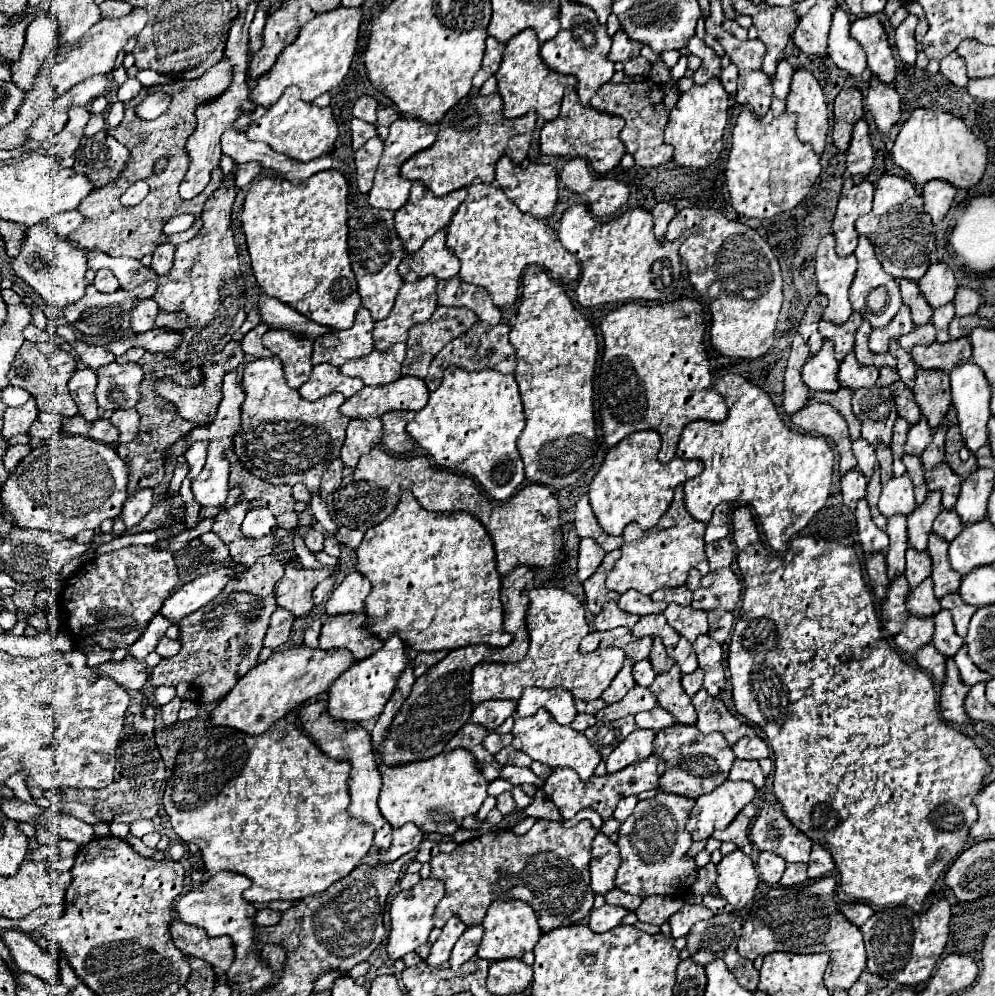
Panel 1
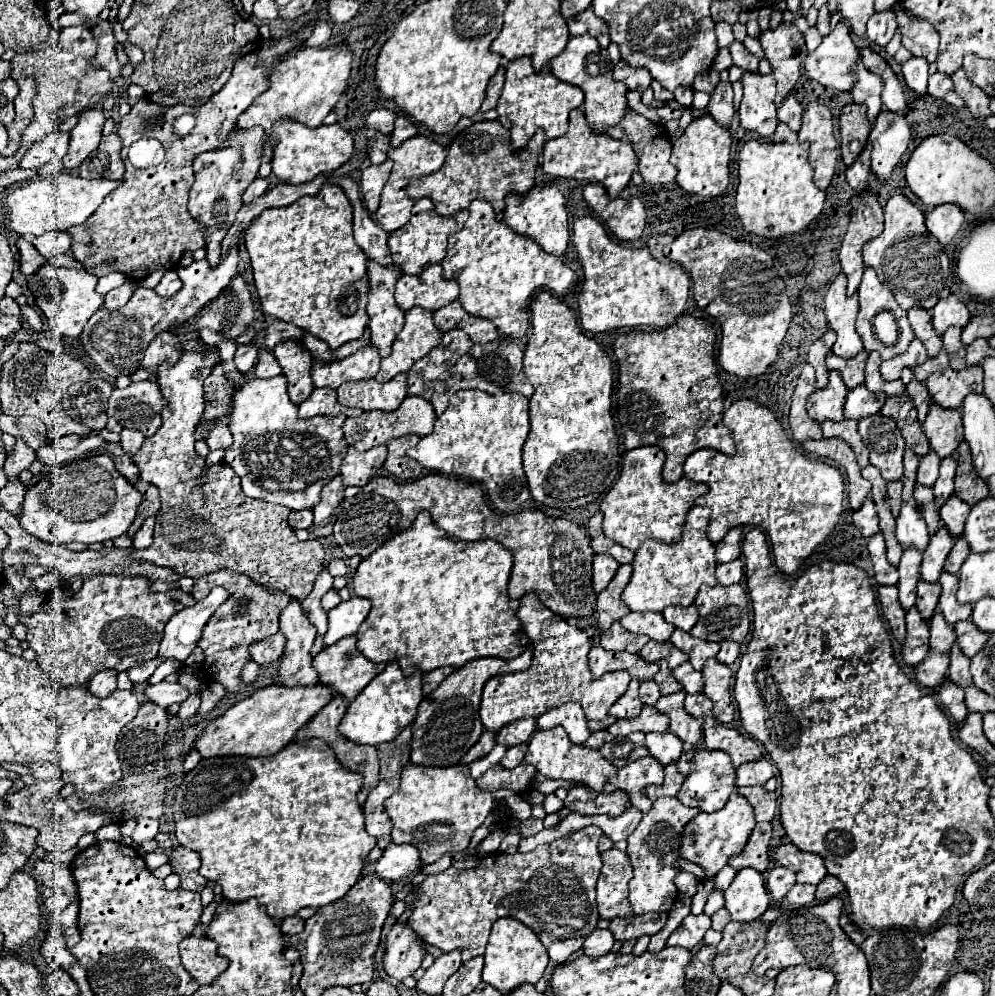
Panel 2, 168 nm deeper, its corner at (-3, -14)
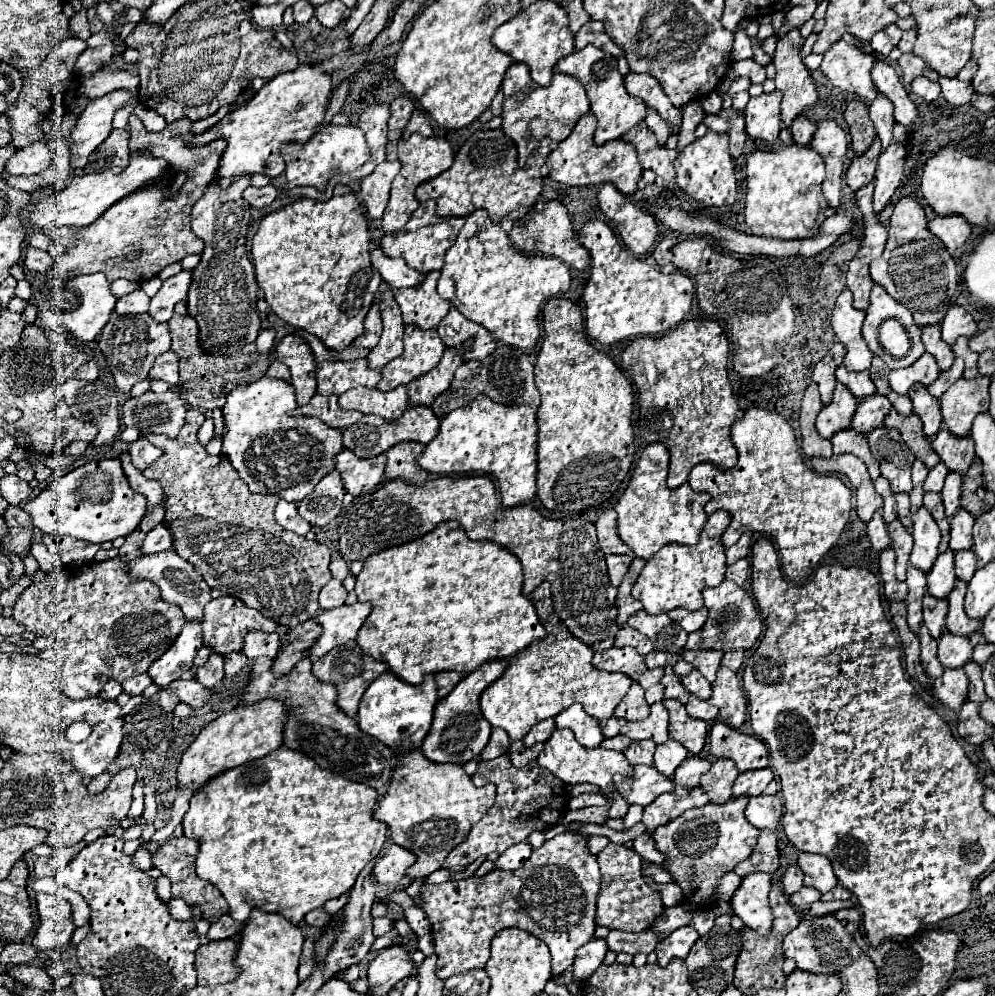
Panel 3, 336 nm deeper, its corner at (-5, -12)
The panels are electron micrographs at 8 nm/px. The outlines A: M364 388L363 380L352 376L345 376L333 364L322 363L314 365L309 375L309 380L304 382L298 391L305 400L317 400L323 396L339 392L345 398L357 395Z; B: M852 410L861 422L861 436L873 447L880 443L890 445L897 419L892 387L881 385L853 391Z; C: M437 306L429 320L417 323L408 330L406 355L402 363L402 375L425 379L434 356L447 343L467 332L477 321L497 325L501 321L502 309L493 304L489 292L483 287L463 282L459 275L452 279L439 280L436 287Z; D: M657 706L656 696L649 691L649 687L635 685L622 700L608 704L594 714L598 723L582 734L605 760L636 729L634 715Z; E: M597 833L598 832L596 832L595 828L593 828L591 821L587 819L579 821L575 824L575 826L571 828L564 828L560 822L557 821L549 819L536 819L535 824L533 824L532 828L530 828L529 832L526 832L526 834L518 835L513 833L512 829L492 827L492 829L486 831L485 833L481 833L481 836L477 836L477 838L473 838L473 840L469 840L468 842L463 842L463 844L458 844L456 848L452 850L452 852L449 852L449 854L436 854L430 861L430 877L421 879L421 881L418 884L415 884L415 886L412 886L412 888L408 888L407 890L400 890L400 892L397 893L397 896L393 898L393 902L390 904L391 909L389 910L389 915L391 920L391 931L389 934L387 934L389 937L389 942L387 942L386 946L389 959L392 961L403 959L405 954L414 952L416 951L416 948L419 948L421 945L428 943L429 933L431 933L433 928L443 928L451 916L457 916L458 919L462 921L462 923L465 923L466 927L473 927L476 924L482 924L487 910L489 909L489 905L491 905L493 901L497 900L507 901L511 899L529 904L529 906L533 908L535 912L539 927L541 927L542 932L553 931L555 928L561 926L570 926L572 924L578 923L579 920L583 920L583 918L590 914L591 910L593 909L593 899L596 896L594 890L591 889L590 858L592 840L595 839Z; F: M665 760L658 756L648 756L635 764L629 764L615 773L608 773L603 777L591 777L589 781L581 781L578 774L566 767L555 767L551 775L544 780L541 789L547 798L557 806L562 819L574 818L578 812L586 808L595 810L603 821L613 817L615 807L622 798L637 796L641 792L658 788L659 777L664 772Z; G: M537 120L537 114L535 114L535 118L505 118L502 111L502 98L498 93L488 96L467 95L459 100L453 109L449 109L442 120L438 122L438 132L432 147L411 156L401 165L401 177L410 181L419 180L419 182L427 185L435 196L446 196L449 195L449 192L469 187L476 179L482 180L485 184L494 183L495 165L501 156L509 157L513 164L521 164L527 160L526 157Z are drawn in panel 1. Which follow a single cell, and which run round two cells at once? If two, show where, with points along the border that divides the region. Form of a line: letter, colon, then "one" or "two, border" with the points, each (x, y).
A: one
B: one
C: two, border (437, 305), (467, 307), (478, 320)
D: two, border (633, 715), (630, 714), (613, 721), (598, 723)
E: two, border (430, 877), (439, 878), (444, 882), (442, 897), (436, 904), (433, 913), (434, 926)
F: one
G: one

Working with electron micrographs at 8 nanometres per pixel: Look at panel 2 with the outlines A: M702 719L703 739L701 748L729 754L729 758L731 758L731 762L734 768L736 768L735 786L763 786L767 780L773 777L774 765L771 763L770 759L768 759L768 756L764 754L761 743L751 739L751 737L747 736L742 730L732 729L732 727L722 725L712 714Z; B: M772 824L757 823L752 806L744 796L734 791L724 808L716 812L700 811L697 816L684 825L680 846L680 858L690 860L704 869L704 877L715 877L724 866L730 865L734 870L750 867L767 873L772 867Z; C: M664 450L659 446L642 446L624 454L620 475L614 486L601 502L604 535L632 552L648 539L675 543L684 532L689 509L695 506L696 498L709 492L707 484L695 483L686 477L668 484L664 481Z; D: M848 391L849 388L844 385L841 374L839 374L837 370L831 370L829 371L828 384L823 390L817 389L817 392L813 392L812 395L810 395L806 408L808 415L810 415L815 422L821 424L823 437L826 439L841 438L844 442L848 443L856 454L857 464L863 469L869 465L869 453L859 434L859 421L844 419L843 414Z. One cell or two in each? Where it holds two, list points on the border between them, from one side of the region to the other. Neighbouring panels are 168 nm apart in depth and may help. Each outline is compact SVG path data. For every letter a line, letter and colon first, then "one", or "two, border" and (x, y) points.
A: two, border (764, 754), (753, 761), (742, 763), (736, 769)
B: two, border (756, 822), (743, 849), (736, 855), (733, 855), (728, 860), (728, 864)
C: one
D: two, border (845, 419), (839, 421), (826, 419), (821, 425)

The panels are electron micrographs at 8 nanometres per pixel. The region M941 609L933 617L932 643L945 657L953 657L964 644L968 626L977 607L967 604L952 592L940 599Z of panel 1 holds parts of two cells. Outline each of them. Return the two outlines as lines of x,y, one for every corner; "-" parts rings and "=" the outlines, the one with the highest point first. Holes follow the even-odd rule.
952,592
940,599
941,609
947,609
951,612
954,628
961,638
965,639
968,634
968,626
973,613
977,607
967,604
959,597
959,594
=
940,609
932,617
934,633
932,643
945,657
953,657
957,650
964,644
964,639
958,636
952,622
951,612
947,609

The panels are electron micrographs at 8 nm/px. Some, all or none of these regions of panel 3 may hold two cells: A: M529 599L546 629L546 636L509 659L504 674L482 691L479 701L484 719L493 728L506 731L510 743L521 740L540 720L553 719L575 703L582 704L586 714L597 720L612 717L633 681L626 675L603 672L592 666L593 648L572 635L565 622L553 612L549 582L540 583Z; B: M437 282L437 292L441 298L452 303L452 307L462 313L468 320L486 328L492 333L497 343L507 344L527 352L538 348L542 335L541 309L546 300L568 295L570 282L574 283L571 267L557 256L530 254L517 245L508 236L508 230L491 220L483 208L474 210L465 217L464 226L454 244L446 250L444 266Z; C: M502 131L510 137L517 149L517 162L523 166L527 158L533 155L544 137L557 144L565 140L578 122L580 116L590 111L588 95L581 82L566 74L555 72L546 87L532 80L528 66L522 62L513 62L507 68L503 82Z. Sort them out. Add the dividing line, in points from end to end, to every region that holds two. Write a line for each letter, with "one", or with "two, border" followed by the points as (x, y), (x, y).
A: one
B: one
C: one

